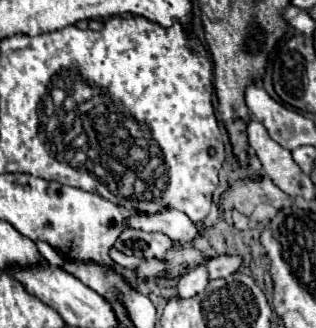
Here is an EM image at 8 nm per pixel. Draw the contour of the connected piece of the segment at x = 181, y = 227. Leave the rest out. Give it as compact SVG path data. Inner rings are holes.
M168 210L158 216L134 216L126 220L128 228L138 228L144 232L162 232L170 236L178 244L190 244L196 236L200 236L198 226L178 210Z

